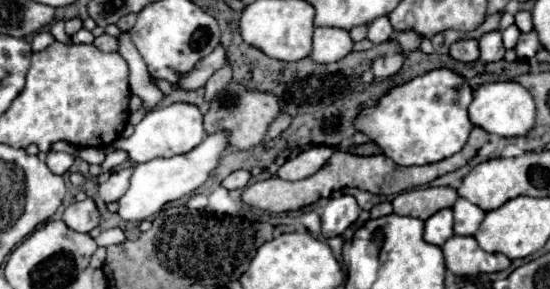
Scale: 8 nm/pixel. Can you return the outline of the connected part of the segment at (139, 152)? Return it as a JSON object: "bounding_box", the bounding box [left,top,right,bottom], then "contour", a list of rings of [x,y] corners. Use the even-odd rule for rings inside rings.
{"bounding_box":[111,103,205,163],"contour":[[[173,103],[169,107],[157,107],[149,111],[139,125],[135,125],[135,133],[129,139],[119,139],[111,145],[111,149],[125,149],[129,153],[129,159],[137,163],[145,163],[155,157],[173,157],[183,155],[195,149],[205,137],[203,129],[203,115],[195,105],[187,103]]]}

